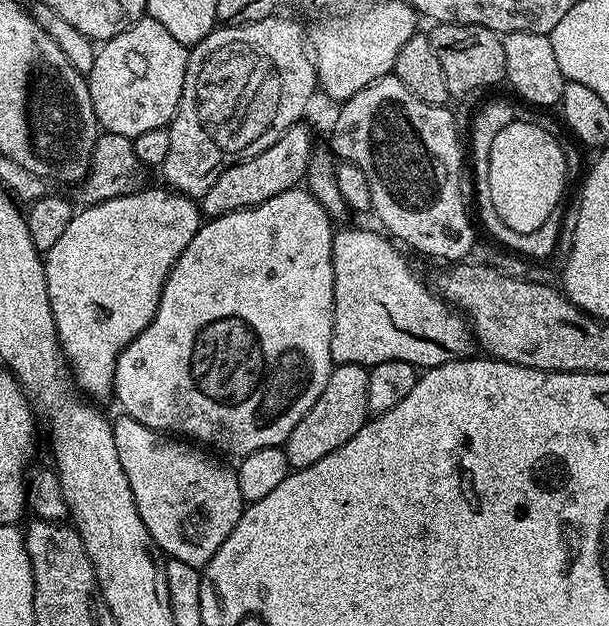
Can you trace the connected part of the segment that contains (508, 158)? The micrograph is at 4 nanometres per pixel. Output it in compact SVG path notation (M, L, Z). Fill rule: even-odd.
M517 118L505 126L493 138L493 150L489 150L489 194L493 202L493 210L497 210L497 218L521 236L538 233L539 228L547 224L547 219L555 212L559 199L563 196L563 187L567 184L567 156L559 145L559 140L547 128L534 124L531 120Z

